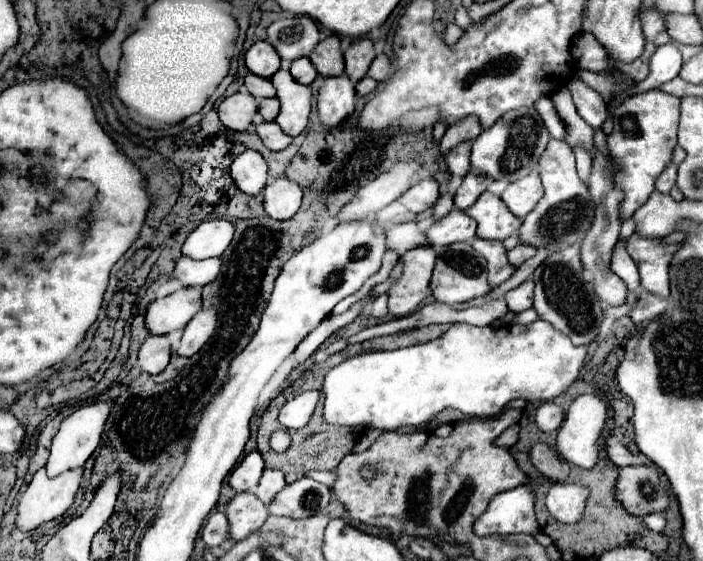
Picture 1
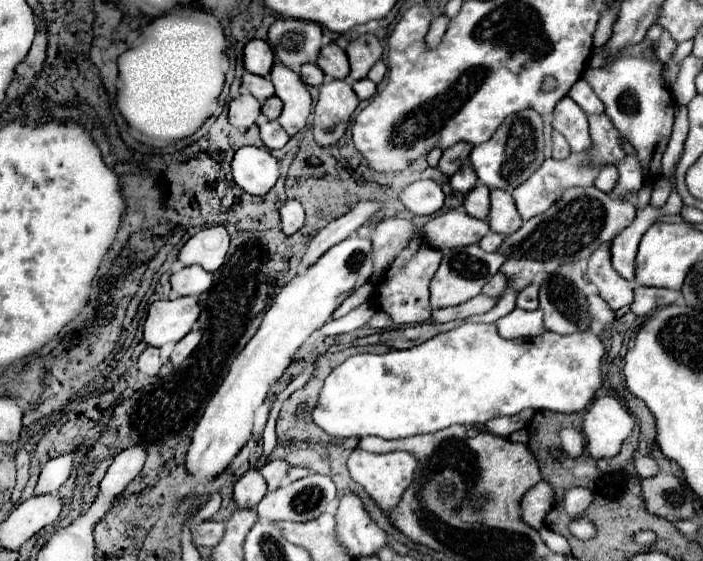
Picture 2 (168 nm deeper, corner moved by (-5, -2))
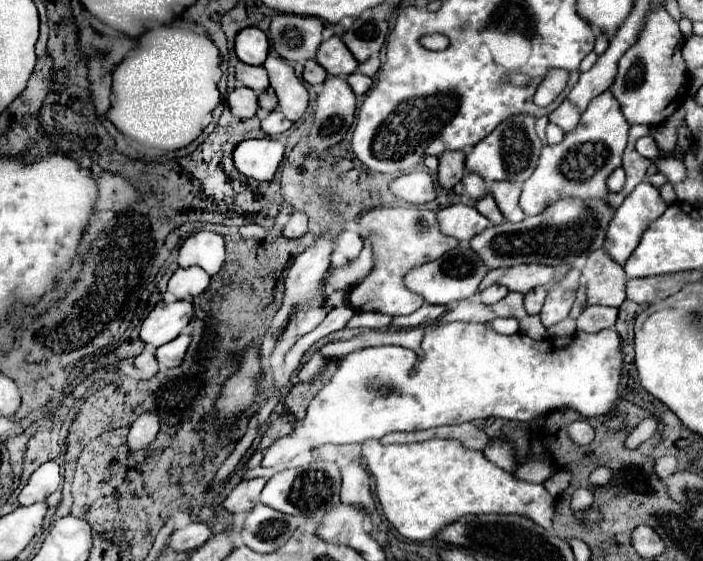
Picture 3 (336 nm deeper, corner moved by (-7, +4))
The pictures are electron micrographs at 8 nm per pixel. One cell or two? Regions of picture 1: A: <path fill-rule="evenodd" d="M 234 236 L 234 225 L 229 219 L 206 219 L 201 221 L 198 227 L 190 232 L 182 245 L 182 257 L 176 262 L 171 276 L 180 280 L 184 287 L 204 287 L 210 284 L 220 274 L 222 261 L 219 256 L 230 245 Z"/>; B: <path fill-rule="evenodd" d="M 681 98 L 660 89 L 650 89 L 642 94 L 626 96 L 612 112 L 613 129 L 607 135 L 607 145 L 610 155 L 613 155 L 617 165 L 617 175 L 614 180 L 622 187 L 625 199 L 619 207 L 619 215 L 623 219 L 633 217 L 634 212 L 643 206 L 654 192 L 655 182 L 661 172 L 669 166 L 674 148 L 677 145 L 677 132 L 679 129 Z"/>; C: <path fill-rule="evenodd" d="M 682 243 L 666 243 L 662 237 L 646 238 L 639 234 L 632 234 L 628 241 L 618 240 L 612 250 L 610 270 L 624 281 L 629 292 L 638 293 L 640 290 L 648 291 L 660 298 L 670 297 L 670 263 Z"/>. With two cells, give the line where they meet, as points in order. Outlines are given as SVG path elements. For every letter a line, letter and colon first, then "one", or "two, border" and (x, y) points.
A: two, border (182, 257), (187, 256), (194, 259), (218, 257)
B: one
C: two, border (626, 242), (625, 249), (637, 268), (641, 289)

